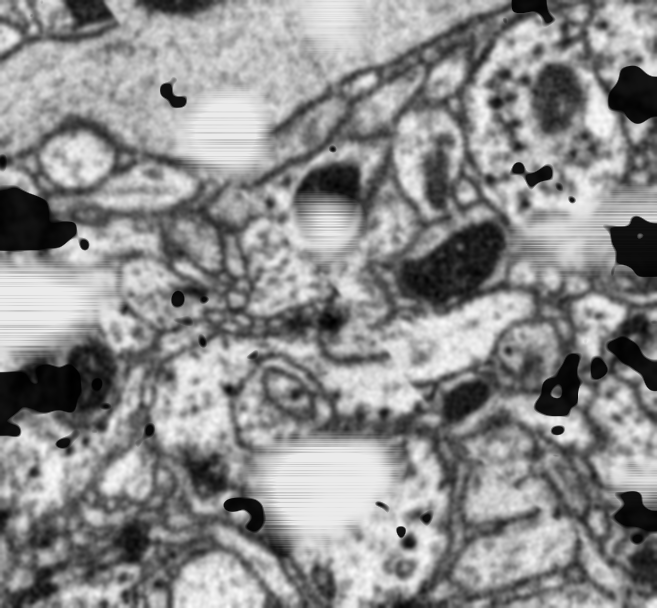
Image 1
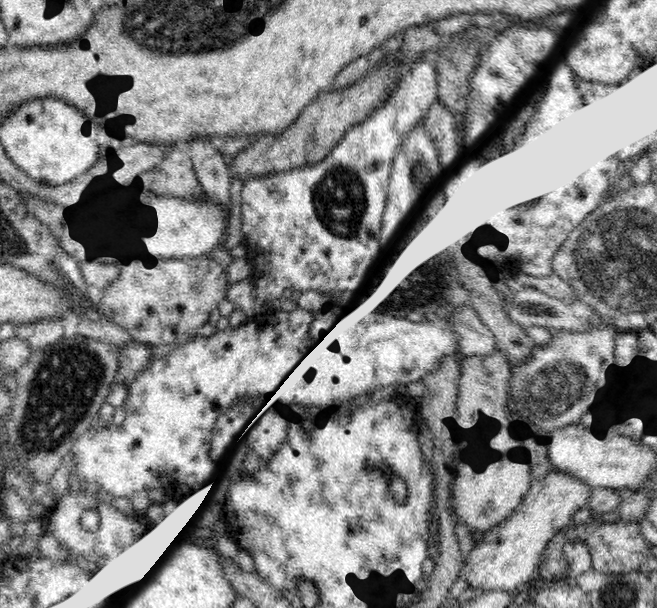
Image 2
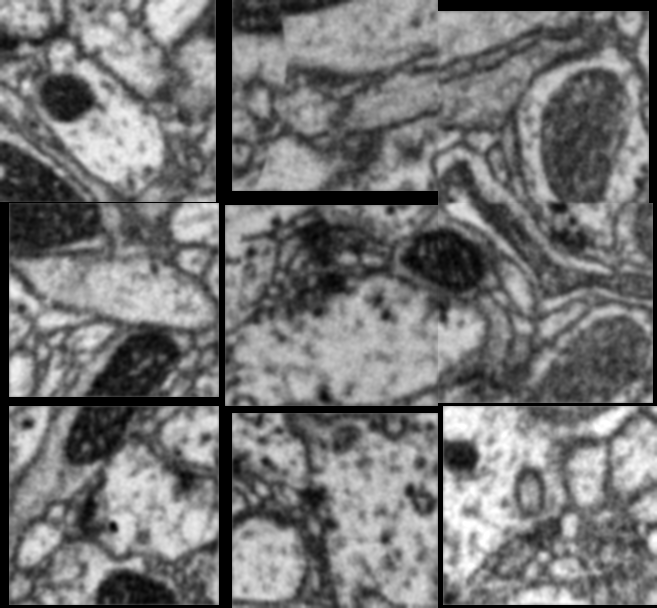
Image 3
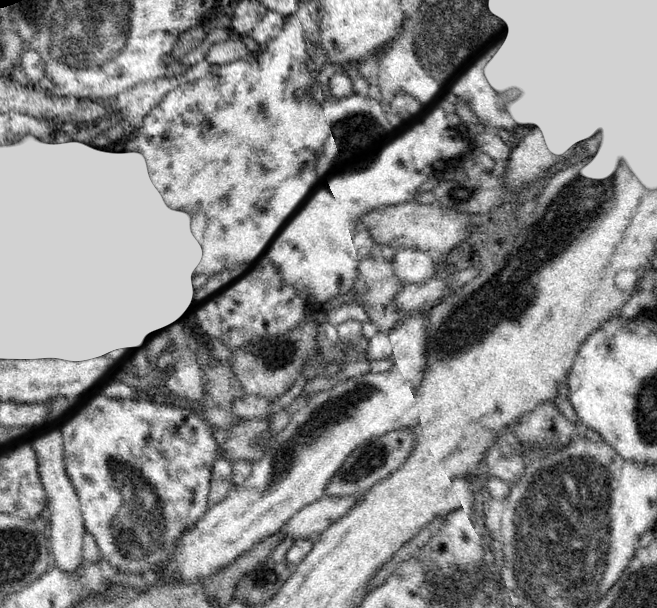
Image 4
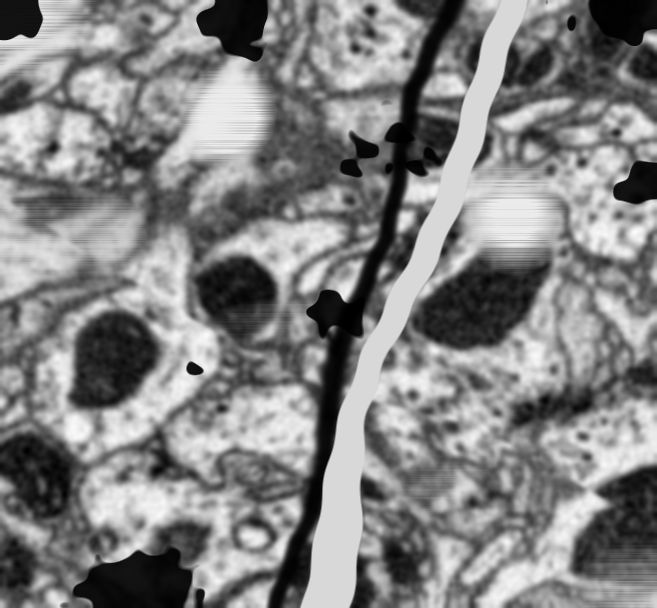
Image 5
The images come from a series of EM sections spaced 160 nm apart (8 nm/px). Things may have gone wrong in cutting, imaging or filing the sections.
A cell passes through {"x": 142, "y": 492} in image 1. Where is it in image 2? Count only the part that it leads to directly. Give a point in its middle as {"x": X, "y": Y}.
{"x": 166, "y": 442}

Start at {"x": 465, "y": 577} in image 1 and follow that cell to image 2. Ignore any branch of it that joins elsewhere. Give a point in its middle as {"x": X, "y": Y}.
{"x": 508, "y": 555}

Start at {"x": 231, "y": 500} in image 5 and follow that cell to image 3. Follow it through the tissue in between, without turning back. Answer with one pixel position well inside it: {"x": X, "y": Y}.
{"x": 139, "y": 506}

